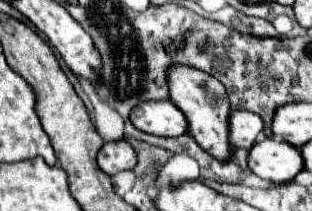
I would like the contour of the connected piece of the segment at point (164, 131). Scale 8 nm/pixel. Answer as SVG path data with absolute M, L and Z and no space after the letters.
M146 101L132 109L130 119L136 129L150 135L180 137L188 131L184 113L172 101Z

